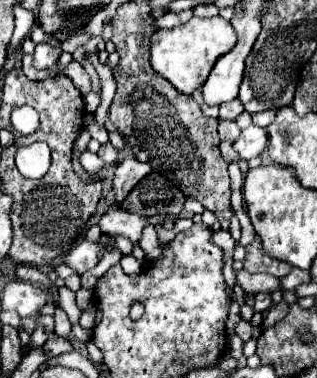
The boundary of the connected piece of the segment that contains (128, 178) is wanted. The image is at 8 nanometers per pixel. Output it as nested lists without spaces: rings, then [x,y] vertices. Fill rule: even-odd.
[[[129,157],[121,161],[115,169],[115,179],[113,179],[113,189],[115,189],[115,203],[121,207],[127,193],[131,193],[131,187],[135,187],[145,175],[151,173],[149,163],[135,161],[135,157]]]

